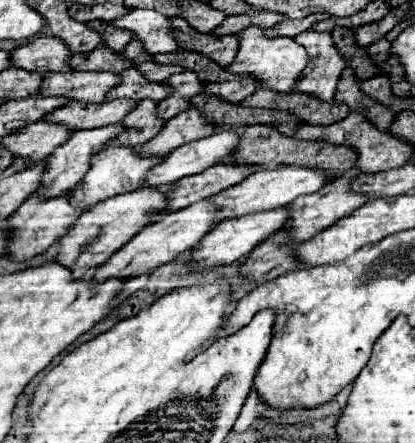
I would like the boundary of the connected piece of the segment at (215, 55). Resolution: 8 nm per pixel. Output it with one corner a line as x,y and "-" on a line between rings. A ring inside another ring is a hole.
173,17
173,29
187,37
187,41
179,41
181,49
199,51
223,67
229,67
237,55
237,35
225,35
217,39
211,33
197,33
187,21
181,21
181,17

